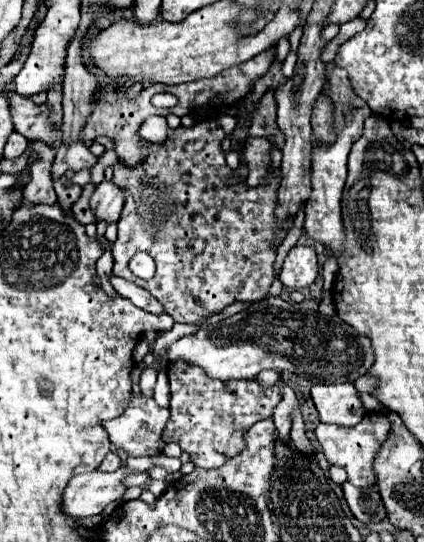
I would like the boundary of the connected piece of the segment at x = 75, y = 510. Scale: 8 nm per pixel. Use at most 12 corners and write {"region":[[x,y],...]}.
{"region":[[133,471],[75,475],[63,491],[71,519],[99,515],[121,499]]}

